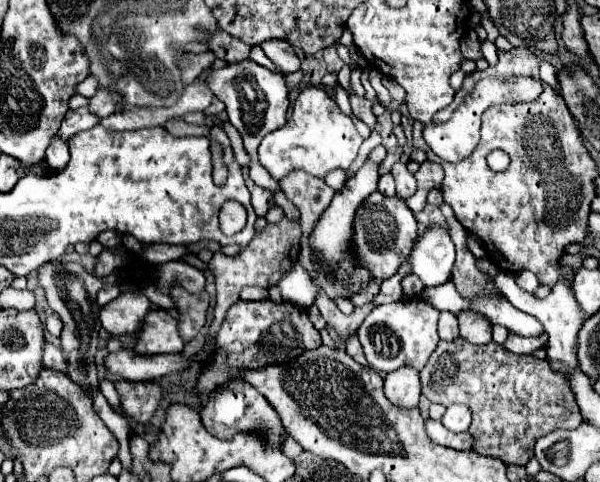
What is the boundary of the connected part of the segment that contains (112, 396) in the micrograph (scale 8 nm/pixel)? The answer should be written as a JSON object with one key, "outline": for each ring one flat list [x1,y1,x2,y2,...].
{"outline":[[104,380,100,383,100,391,107,399,111,407,116,408,120,406,119,395,113,383]]}

